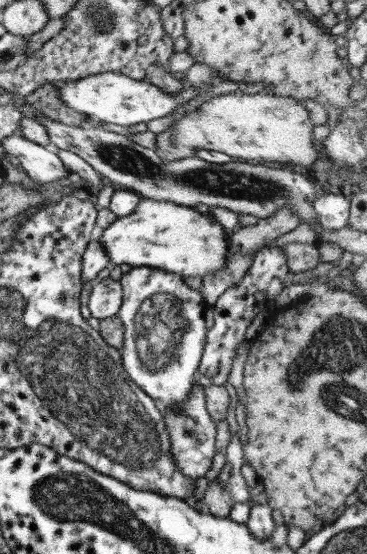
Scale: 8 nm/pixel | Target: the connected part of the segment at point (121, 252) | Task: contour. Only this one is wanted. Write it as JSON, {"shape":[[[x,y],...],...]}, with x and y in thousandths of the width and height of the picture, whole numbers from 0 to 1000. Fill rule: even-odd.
{"shape":[[[387,357],[351,388],[322,392],[286,412],[270,435],[300,464],[300,482],[343,475],[360,484],[436,486],[493,502],[559,502],[610,484],[629,458],[621,426],[602,403],[542,384],[531,374]]]}

